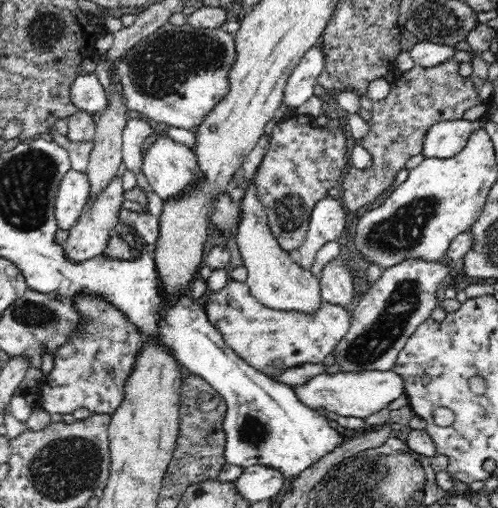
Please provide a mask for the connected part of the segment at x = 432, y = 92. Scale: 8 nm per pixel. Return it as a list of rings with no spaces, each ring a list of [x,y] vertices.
[[[450,59],[434,67],[415,65],[392,82],[387,97],[373,103],[370,110],[372,117],[367,121],[370,127],[368,134],[351,142],[370,153],[372,165],[361,170],[351,166],[339,181],[339,199],[346,211],[355,212],[384,195],[405,164],[412,157],[422,154],[426,132],[432,125],[441,121],[460,120],[464,111],[476,105],[479,93],[472,79],[464,79],[459,75],[458,64]]]

